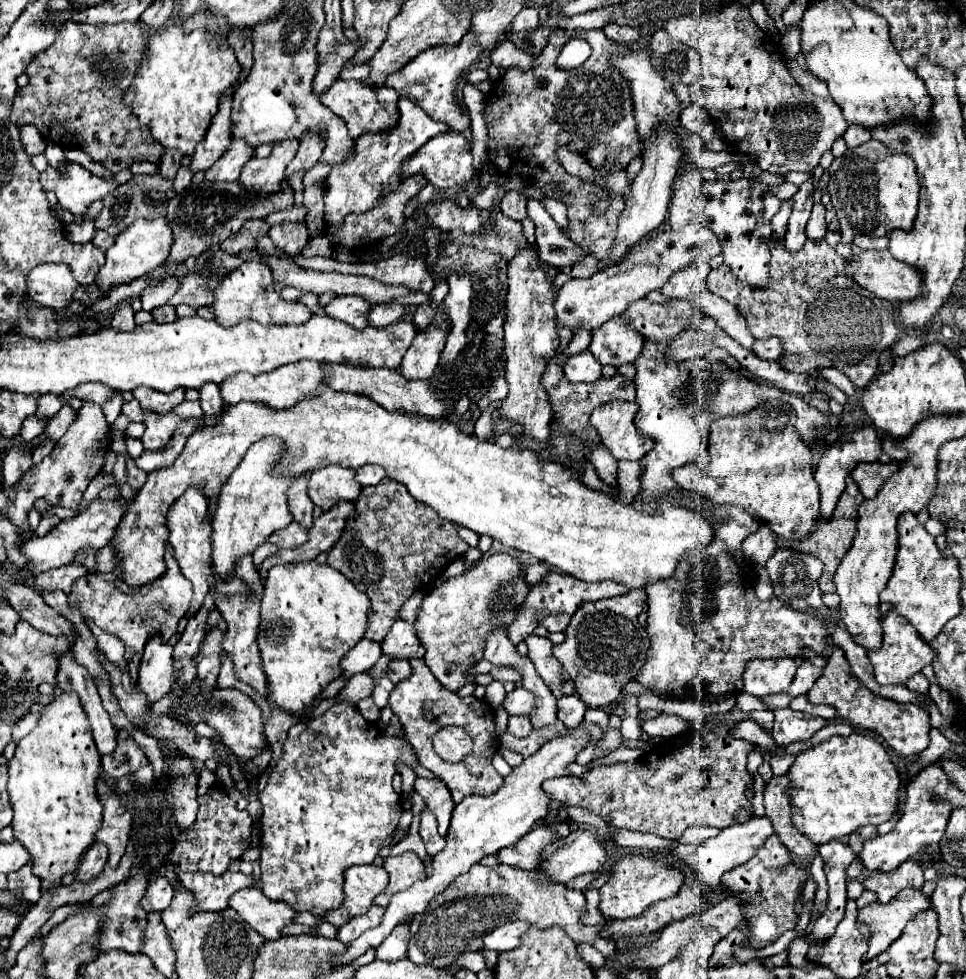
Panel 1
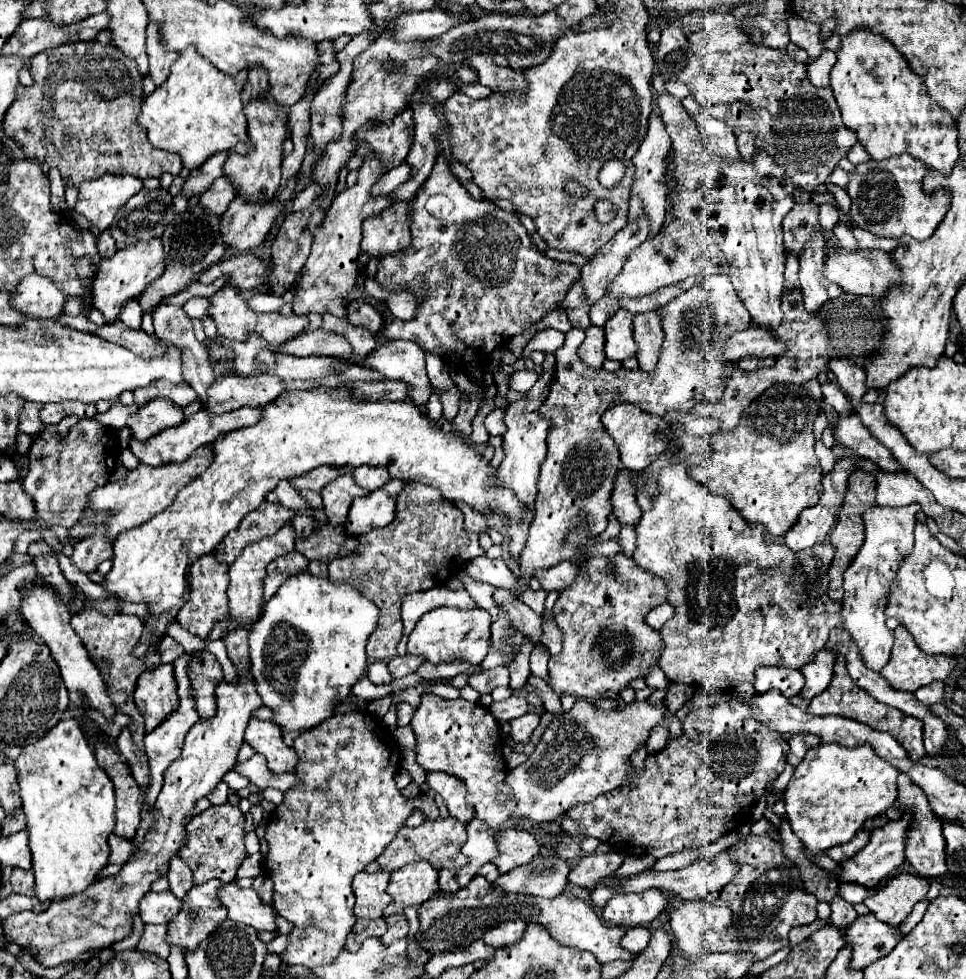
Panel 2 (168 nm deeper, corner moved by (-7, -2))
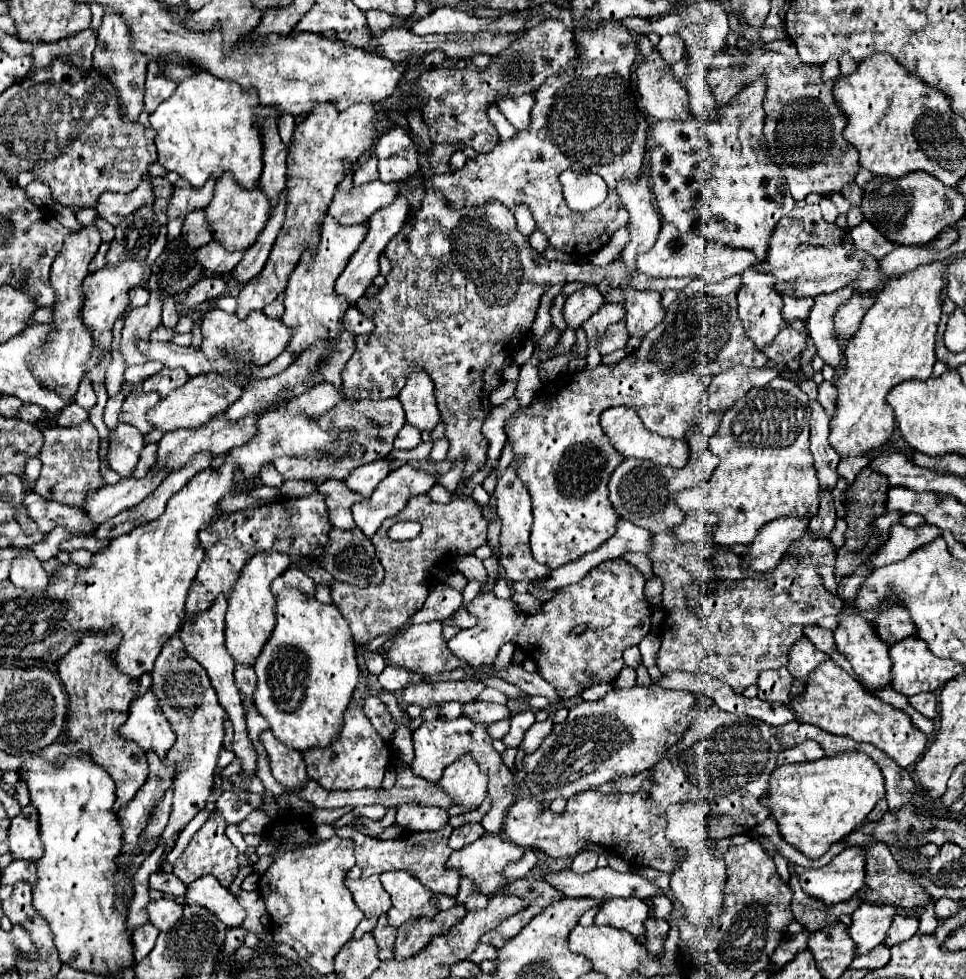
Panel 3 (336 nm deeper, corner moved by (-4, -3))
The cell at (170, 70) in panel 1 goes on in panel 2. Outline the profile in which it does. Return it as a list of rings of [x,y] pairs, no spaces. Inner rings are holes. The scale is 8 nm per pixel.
[[[187,47],[171,67],[167,81],[143,99],[139,125],[147,131],[151,145],[179,153],[187,169],[199,169],[217,151],[235,149],[237,153],[247,153],[251,143],[247,139],[247,119],[241,103],[245,81],[245,69],[231,77],[215,69],[205,57],[199,57],[197,49]]]

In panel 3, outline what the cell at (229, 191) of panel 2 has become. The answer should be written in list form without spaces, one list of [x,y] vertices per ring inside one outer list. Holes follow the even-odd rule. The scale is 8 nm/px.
[[[196,210],[184,218],[180,236],[186,240],[188,248],[192,248],[192,250],[198,250],[200,246],[206,246],[212,240],[212,234],[206,226],[204,210]]]

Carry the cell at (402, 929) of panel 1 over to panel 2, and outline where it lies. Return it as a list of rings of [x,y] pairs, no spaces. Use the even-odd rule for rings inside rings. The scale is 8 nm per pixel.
[[[391,915],[385,919],[387,921],[387,933],[381,937],[383,945],[391,945],[395,939],[403,939],[409,933],[409,921],[405,915]]]

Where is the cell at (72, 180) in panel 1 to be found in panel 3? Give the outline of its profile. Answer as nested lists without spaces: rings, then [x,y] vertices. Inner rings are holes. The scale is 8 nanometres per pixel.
[[[144,180],[136,190],[128,194],[104,192],[96,204],[96,212],[112,226],[118,226],[122,218],[132,214],[132,210],[138,210],[140,206],[150,206],[152,202],[154,202],[154,192],[150,180]]]

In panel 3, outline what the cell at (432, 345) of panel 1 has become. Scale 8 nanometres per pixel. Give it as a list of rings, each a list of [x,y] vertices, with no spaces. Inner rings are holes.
[[[320,382],[318,386],[314,386],[314,390],[308,390],[308,394],[300,394],[300,398],[292,398],[292,402],[288,402],[288,408],[304,410],[304,414],[320,416],[328,412],[332,406],[336,406],[340,400],[344,400],[342,388],[336,388],[328,382]]]

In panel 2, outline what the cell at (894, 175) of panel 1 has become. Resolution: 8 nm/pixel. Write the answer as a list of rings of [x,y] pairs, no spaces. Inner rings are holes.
[[[911,155],[889,157],[883,161],[867,161],[855,165],[855,173],[849,173],[847,193],[851,197],[853,225],[867,229],[877,237],[901,237],[911,235],[917,241],[929,239],[945,217],[949,207],[949,195],[939,191],[935,197],[923,193],[923,173],[927,165]]]

